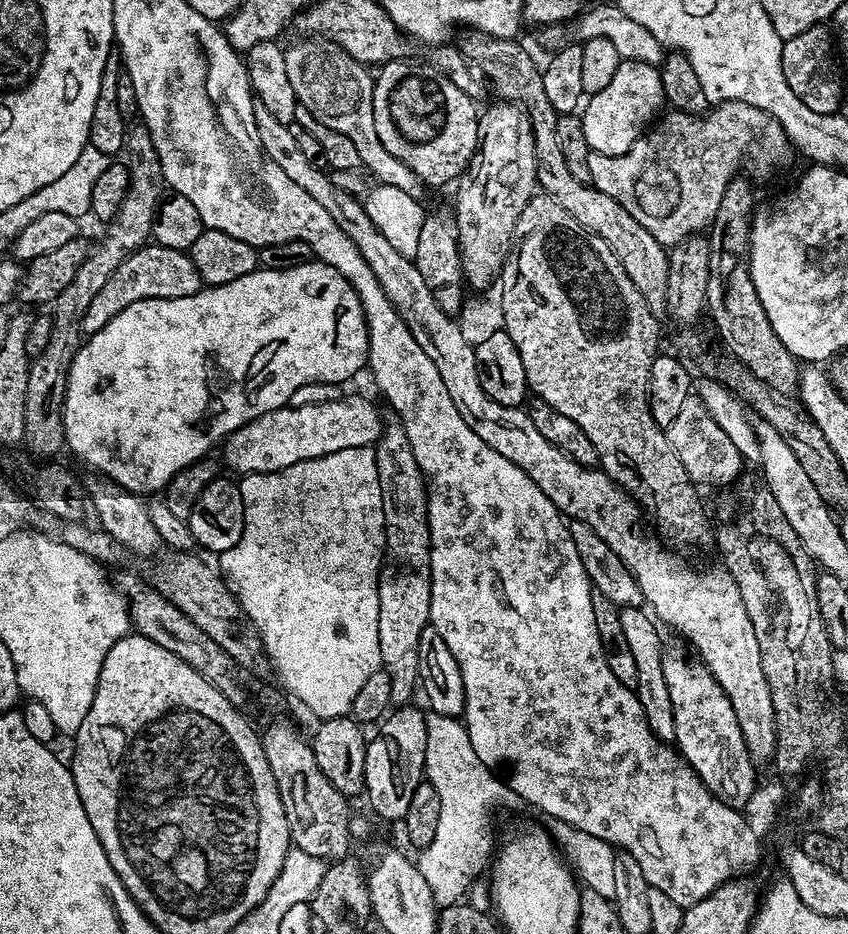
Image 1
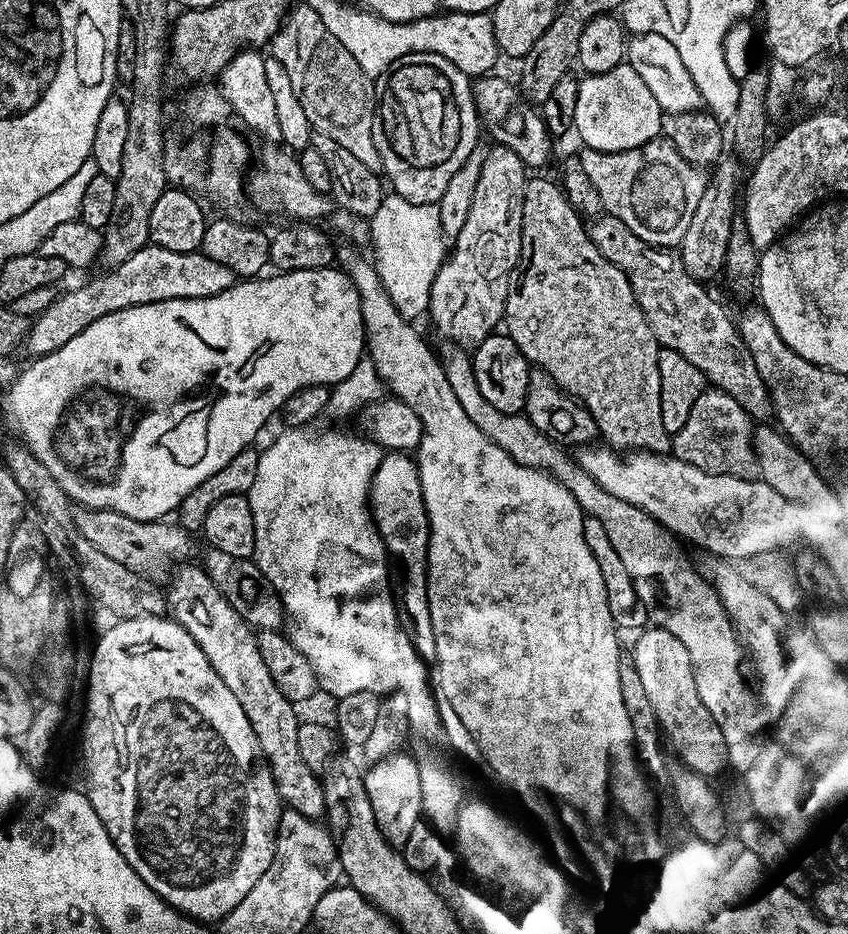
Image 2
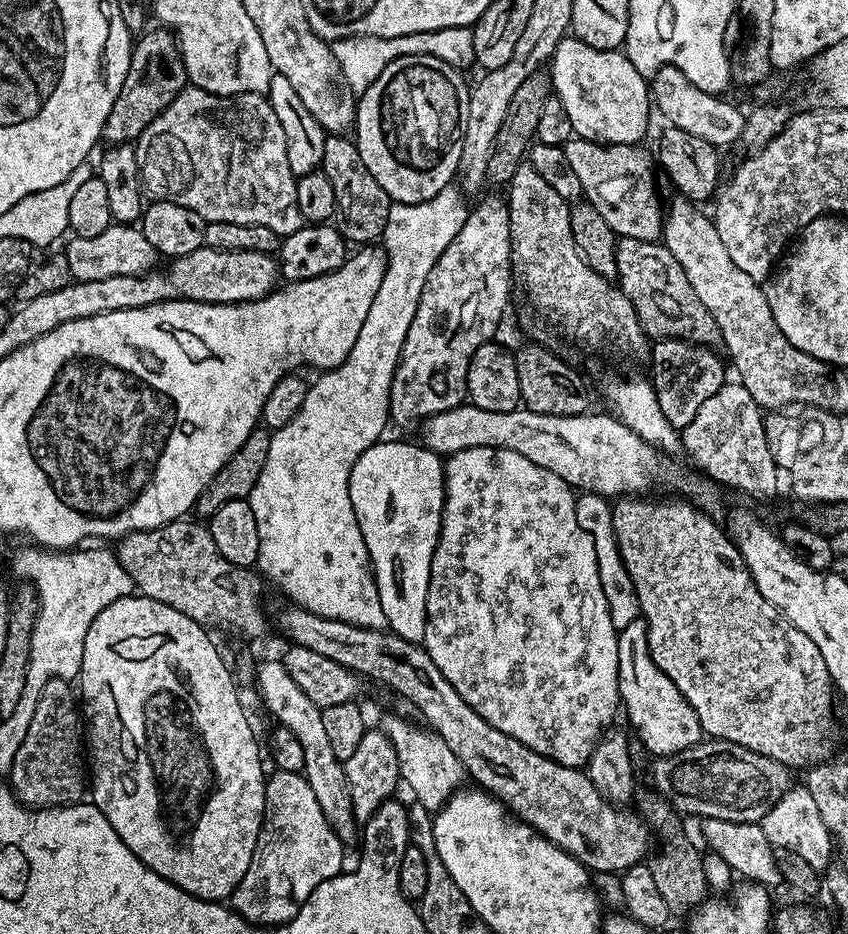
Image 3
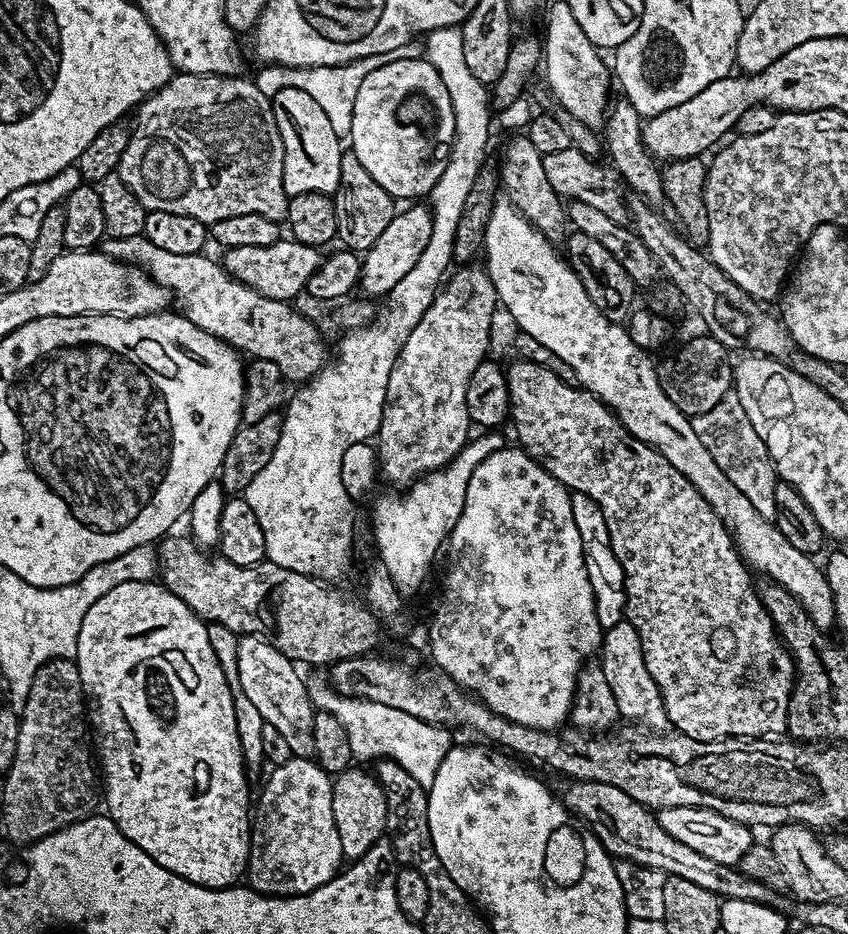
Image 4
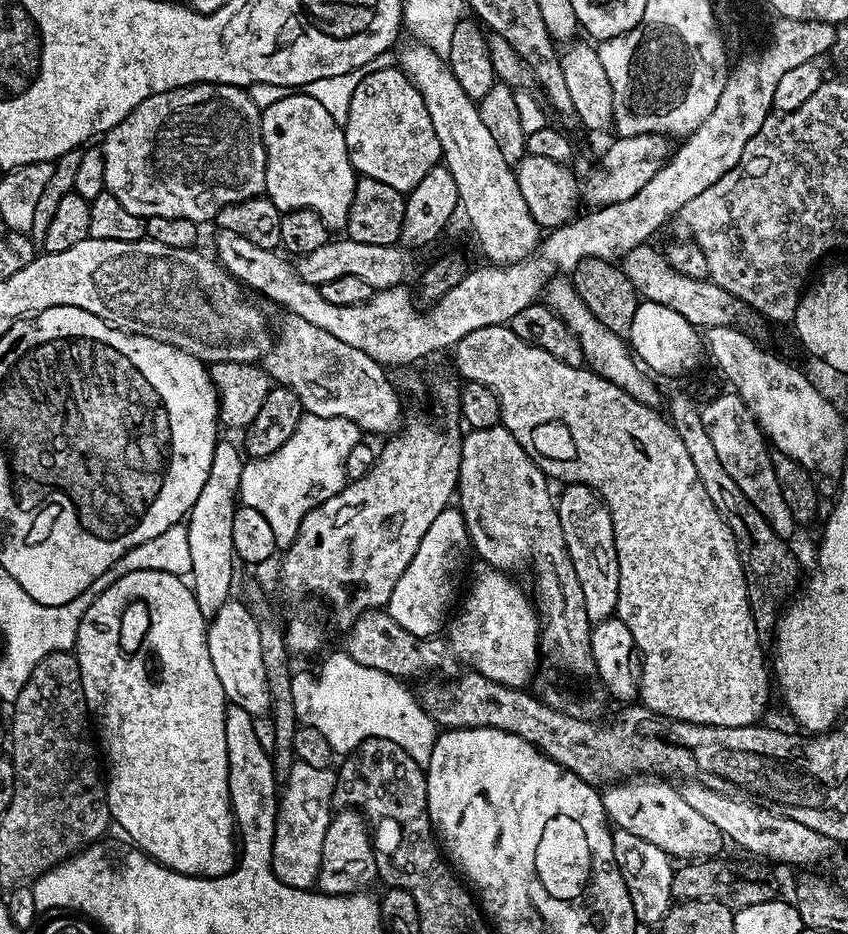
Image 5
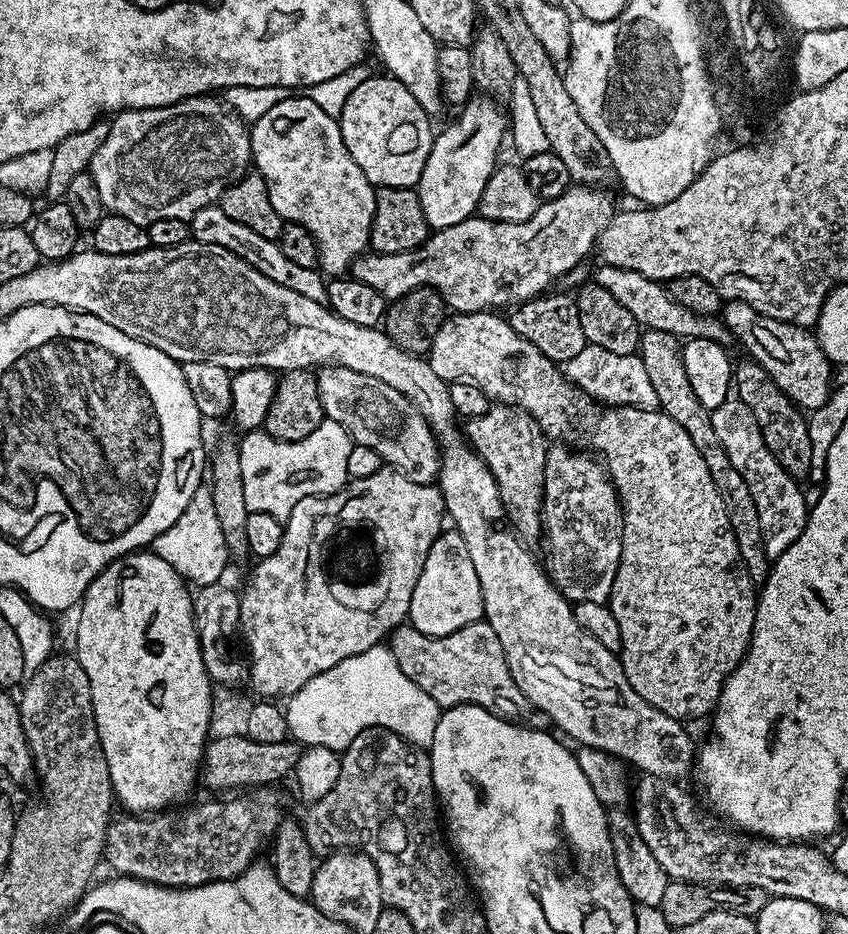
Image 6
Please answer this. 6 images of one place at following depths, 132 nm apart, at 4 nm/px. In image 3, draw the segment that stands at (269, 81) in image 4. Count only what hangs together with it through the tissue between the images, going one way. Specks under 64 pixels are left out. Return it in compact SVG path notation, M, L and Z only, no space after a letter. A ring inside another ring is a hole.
M443 28L433 32L423 32L422 34L410 34L402 38L374 38L373 36L351 36L345 40L338 40L332 44L332 53L336 55L336 61L340 67L340 75L345 84L353 93L363 94L369 86L394 62L403 56L433 56L442 62L446 62L451 68L465 70L464 68L473 67L476 64L476 55L474 54L474 38L472 37L472 28Z

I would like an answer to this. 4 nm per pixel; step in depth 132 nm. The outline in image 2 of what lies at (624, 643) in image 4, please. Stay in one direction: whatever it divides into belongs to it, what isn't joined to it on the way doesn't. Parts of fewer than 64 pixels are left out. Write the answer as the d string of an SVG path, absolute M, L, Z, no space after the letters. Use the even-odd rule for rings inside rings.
M648 626L637 638L630 659L642 677L642 687L646 690L646 698L650 698L650 706L654 706L656 723L659 724L661 733L680 755L677 756L679 763L705 778L718 775L728 764L726 738L722 738L718 722L714 722L710 710L706 710L706 706L702 706L702 698L698 698L686 646L682 646L682 642L678 642L670 630Z

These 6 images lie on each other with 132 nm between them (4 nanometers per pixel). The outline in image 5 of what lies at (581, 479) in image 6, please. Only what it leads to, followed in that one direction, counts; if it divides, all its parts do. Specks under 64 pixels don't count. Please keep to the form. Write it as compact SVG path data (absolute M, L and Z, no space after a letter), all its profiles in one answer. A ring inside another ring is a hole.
M565 484L556 500L558 518L562 522L562 534L570 562L574 562L574 574L578 574L578 586L582 586L582 598L586 598L586 614L593 622L616 615L618 606L618 554L614 546L614 522L610 522L608 507L593 488L584 484Z

